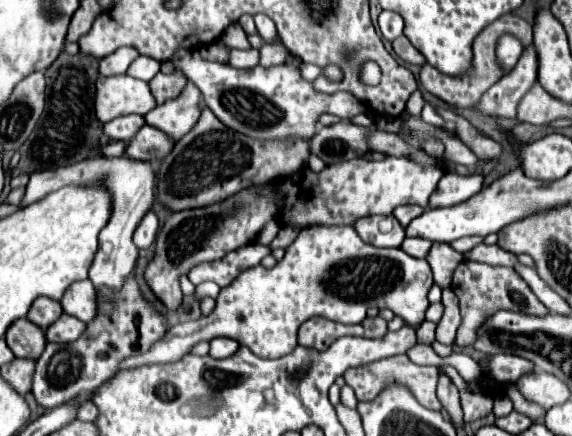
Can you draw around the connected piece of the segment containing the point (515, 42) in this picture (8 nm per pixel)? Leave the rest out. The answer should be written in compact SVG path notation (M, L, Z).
M504 34L504 36L500 36L500 40L496 44L496 62L500 64L500 68L504 72L510 72L516 66L522 50L524 50L524 46L516 36Z

